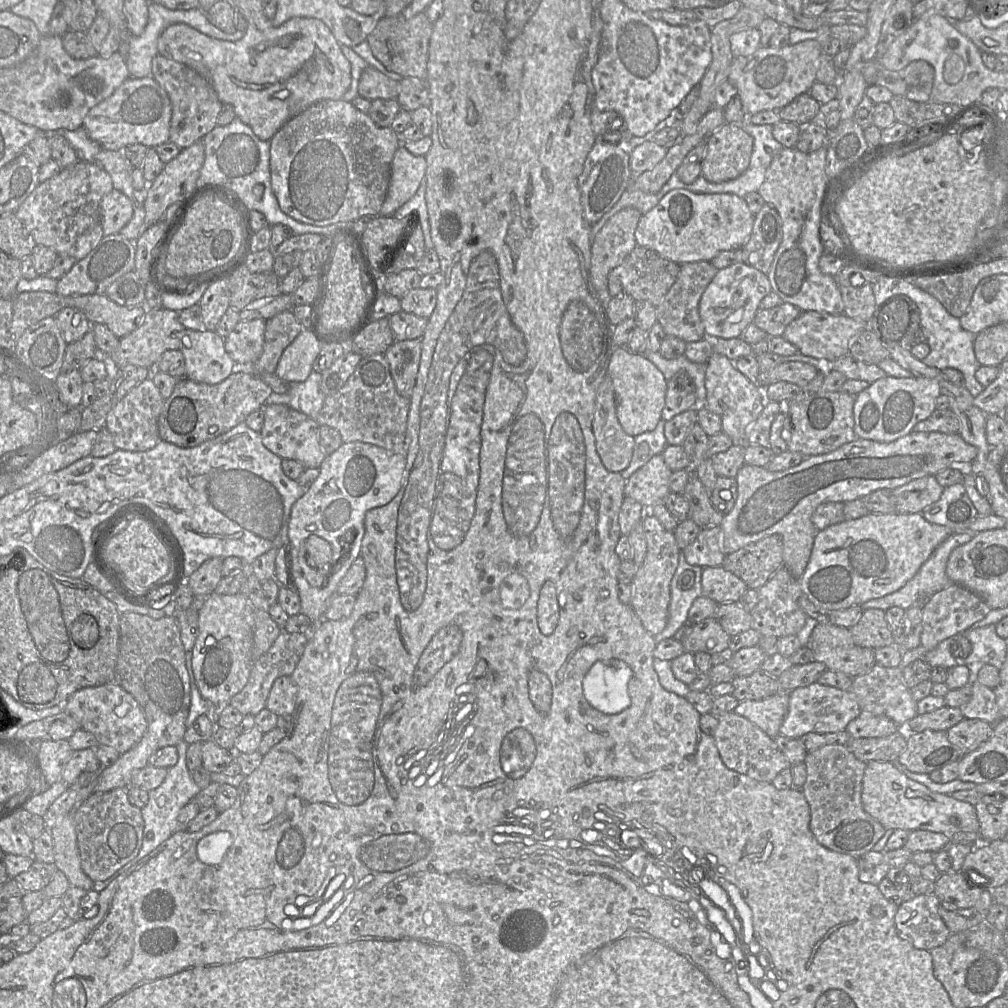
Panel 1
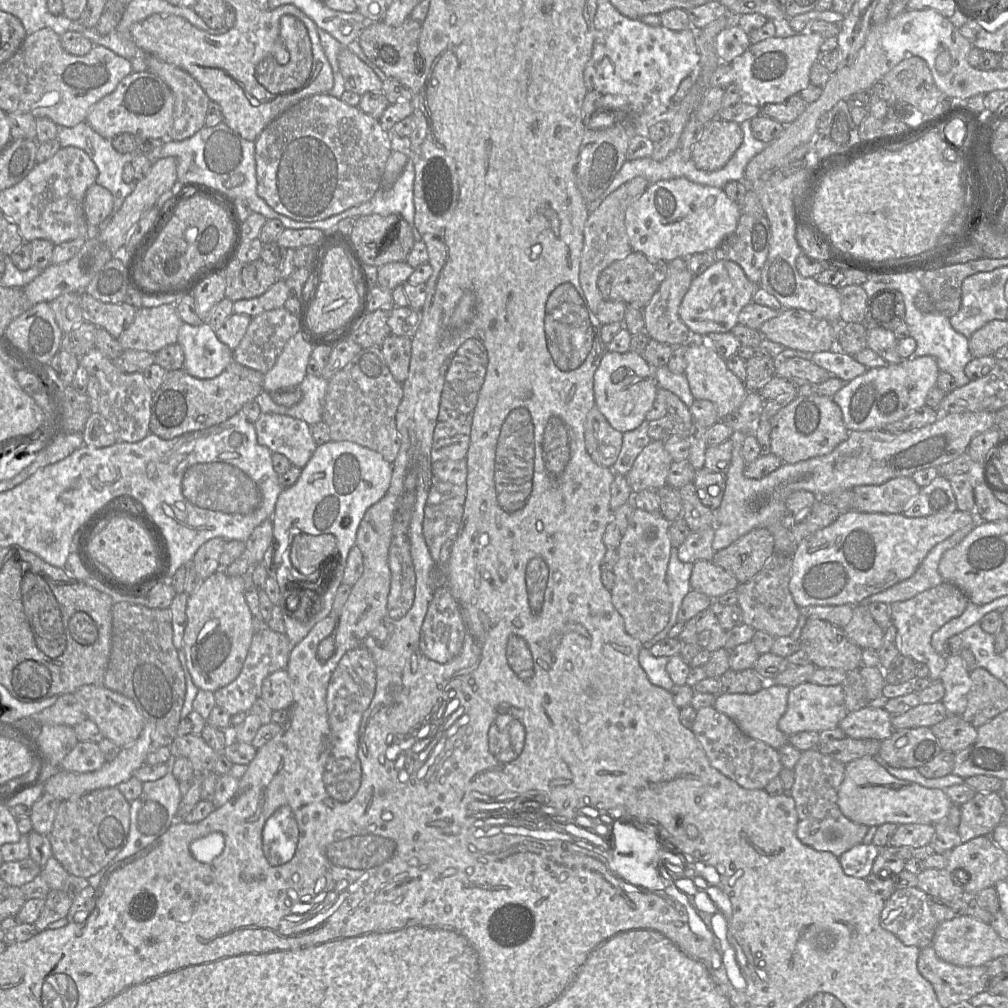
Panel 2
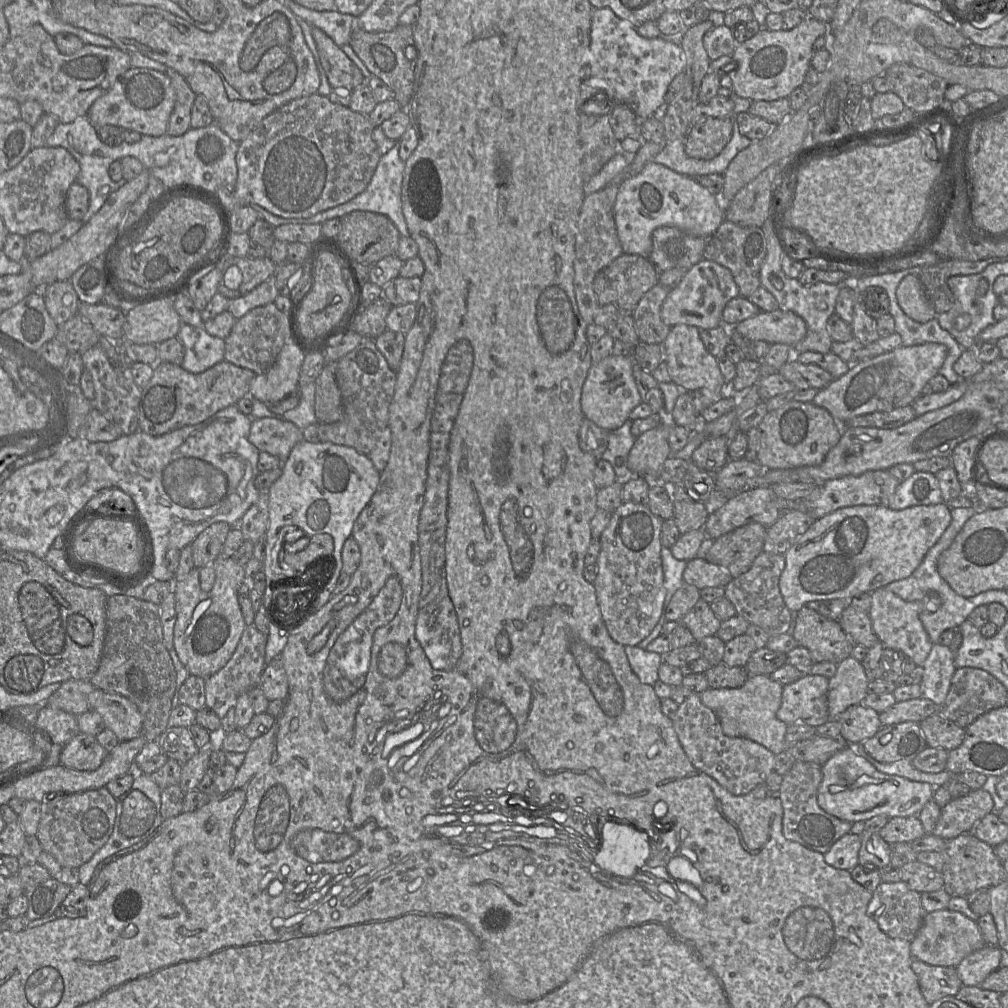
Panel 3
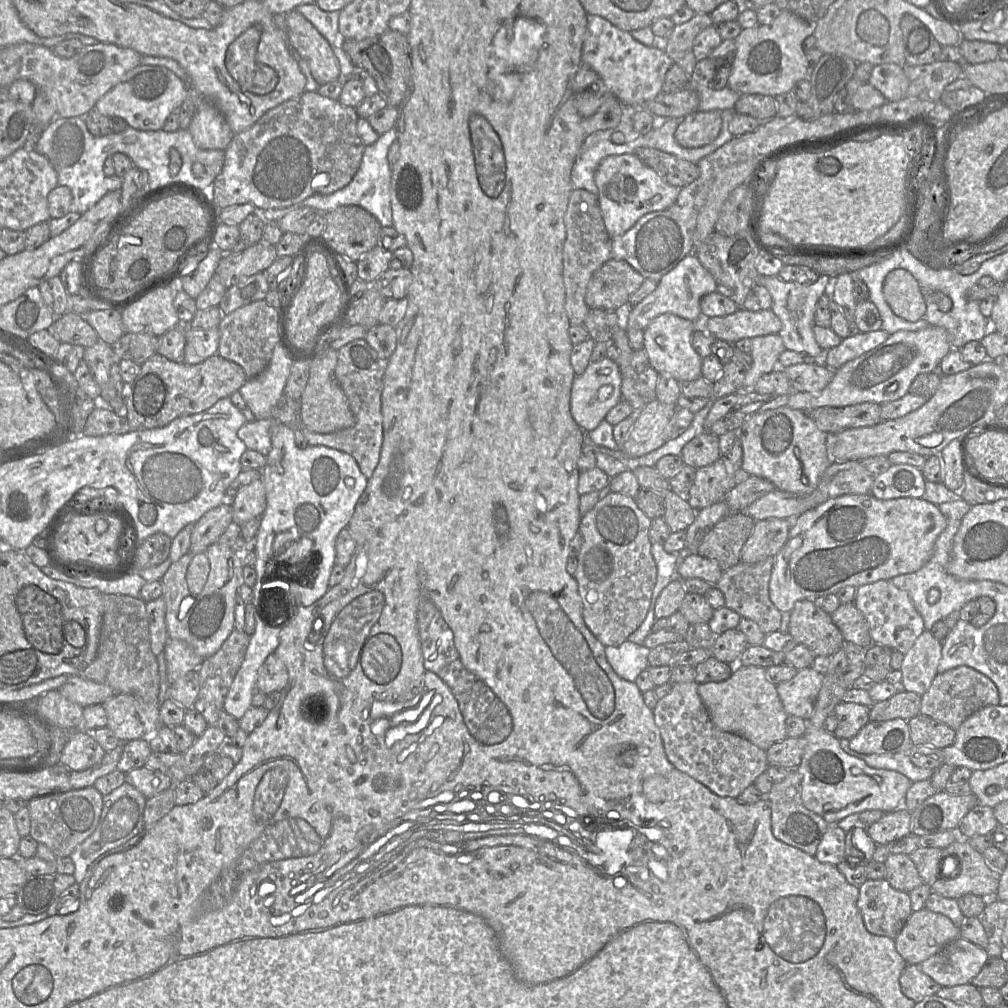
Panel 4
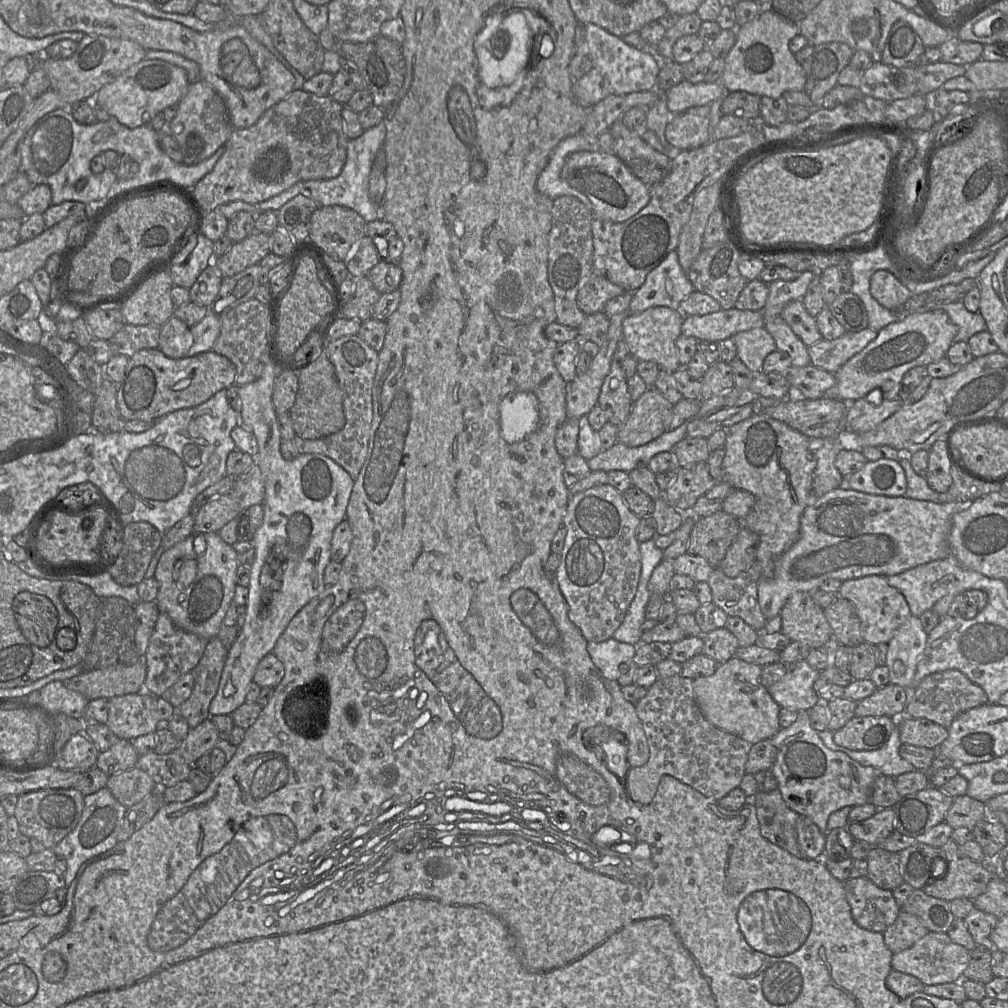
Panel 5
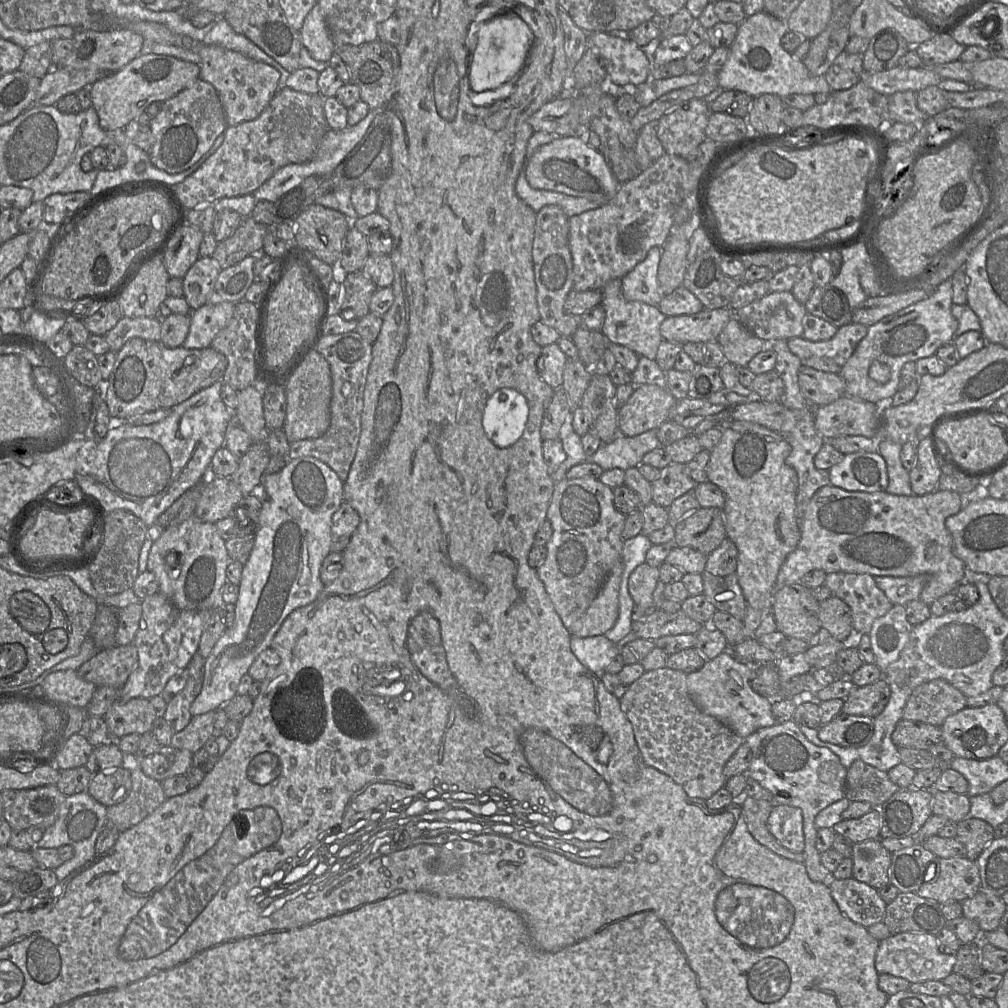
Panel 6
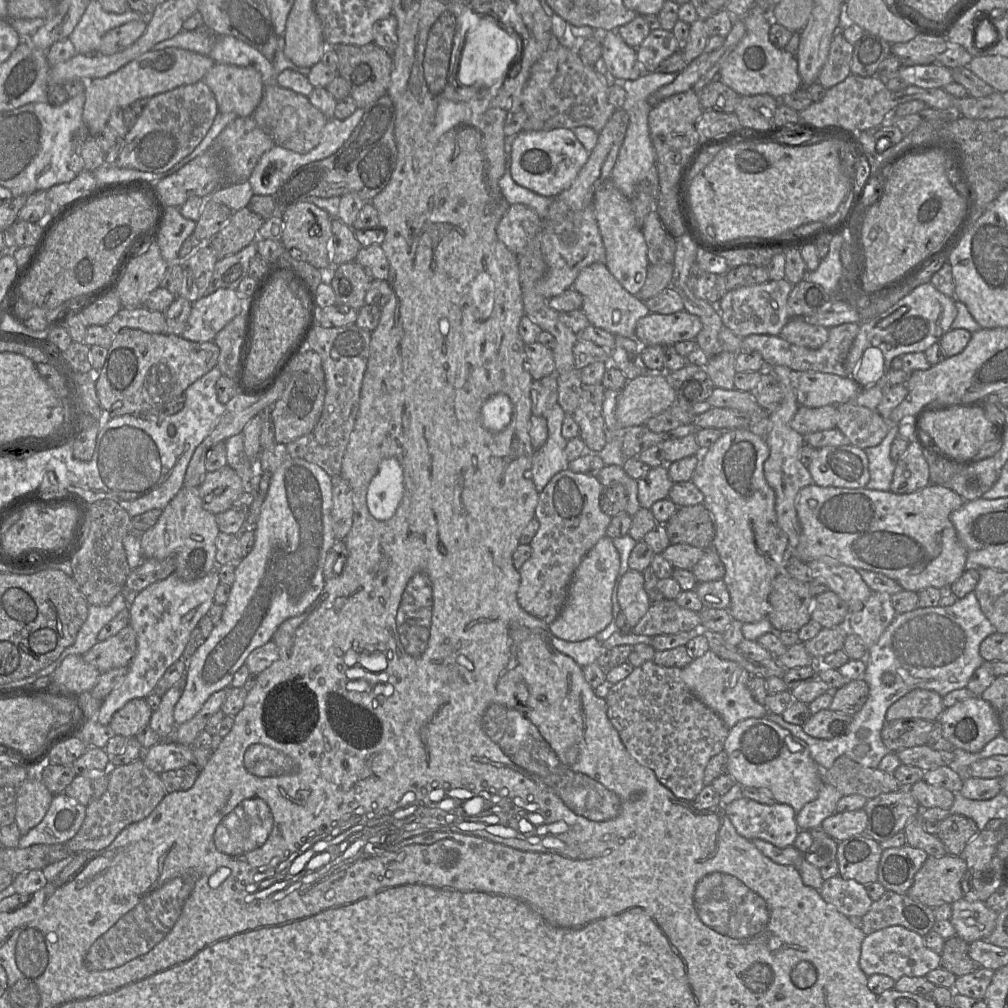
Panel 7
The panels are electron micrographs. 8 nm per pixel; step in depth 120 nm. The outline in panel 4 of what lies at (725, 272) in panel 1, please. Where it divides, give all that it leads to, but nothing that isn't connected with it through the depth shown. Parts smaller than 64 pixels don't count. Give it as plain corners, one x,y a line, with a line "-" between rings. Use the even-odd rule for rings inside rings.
690,254
658,280
658,285
653,292
622,313
621,326
625,330
627,328
644,329
652,319
664,313
671,313
701,324
703,317
700,301
705,295
716,292
716,289
717,285
713,276
700,263
695,254

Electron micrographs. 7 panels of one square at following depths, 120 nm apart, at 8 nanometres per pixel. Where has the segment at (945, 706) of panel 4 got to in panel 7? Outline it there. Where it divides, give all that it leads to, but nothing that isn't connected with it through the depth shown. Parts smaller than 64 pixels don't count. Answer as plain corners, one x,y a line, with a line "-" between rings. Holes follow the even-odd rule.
915,689
893,703
887,710
886,722
898,719
937,721
945,710
943,696
927,689

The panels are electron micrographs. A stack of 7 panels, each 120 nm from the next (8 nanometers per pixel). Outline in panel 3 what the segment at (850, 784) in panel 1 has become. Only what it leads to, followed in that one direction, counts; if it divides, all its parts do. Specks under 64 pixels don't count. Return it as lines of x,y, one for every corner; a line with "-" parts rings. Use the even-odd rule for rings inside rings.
797,761
783,776
778,797
783,807
783,836
809,850
825,854
839,838
850,833
852,823
828,814
818,805
817,795
821,781
821,765

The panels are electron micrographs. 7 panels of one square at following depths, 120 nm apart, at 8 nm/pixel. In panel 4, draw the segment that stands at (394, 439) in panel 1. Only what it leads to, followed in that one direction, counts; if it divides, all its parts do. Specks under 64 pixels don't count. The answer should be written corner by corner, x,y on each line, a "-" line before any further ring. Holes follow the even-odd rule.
365,339
353,340
337,352
335,378
347,397
349,407
355,416
355,423
349,428
325,434
312,432
302,426
300,426
300,431
310,446
325,446
351,455
362,474
368,479
377,467
382,447
381,395
388,362

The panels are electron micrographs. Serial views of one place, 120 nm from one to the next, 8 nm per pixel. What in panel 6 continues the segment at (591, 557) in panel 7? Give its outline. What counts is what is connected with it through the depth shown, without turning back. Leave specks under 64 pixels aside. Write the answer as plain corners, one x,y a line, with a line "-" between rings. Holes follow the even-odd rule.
623,561
608,575
585,614
570,628
574,637
587,638
604,635
613,628
619,615
619,590

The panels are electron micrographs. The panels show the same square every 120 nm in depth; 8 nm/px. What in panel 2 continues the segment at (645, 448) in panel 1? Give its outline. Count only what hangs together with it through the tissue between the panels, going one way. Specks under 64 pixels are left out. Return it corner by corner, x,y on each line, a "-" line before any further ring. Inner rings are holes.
644,420
636,429
623,433
621,450
611,467
615,473
626,476
636,457
652,441
647,431
649,422

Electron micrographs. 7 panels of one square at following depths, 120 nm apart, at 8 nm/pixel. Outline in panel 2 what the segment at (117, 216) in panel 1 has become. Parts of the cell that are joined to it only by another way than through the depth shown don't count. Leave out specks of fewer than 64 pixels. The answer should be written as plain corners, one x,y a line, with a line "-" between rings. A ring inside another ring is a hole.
95,183
86,191
83,210
87,224
94,231
114,212
113,195

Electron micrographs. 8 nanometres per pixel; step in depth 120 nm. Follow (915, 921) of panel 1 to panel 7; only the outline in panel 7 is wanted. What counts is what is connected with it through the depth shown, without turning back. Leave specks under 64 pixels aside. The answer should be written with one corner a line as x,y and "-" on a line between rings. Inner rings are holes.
840,876
824,880
819,893
825,902
853,921
860,921
873,902
863,884

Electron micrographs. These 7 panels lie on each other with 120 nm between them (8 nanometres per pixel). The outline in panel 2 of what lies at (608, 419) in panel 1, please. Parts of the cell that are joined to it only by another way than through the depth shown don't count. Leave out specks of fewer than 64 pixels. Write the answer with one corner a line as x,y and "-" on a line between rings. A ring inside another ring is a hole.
596,407
586,417
584,438
591,458
598,465
611,468
621,450
623,433
614,429

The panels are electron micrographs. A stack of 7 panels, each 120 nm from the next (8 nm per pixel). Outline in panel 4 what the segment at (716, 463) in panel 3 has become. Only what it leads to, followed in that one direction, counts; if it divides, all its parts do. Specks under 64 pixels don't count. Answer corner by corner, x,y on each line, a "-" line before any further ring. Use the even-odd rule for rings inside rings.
704,431
690,440
681,451
680,457
684,464
698,469
715,463
722,456
718,437

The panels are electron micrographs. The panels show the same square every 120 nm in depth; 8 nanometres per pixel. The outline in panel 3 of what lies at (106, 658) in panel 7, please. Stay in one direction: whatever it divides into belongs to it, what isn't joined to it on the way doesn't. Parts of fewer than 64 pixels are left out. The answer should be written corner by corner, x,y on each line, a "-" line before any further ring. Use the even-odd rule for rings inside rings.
68,680
61,683
60,688
48,699
47,705
78,717
90,710
88,696
94,690
90,681

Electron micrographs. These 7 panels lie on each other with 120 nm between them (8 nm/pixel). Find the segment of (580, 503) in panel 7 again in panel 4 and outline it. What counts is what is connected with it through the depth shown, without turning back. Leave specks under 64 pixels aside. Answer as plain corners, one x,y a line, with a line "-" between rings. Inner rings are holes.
613,491
581,516
582,544
576,557
571,551
567,570
578,583
585,624
605,647
628,640
648,614
657,581
649,538
651,522
634,498

